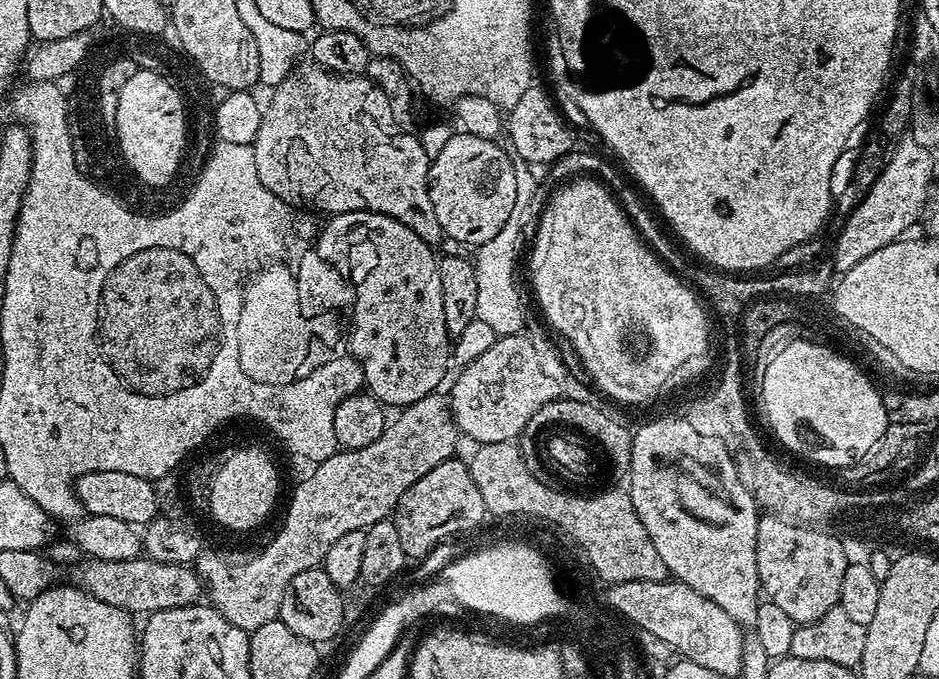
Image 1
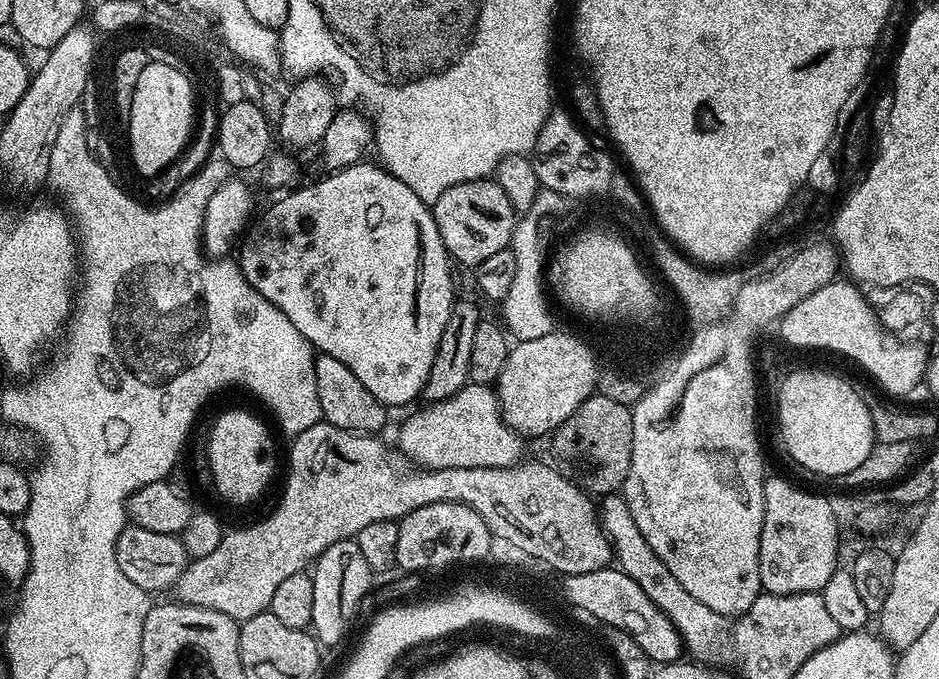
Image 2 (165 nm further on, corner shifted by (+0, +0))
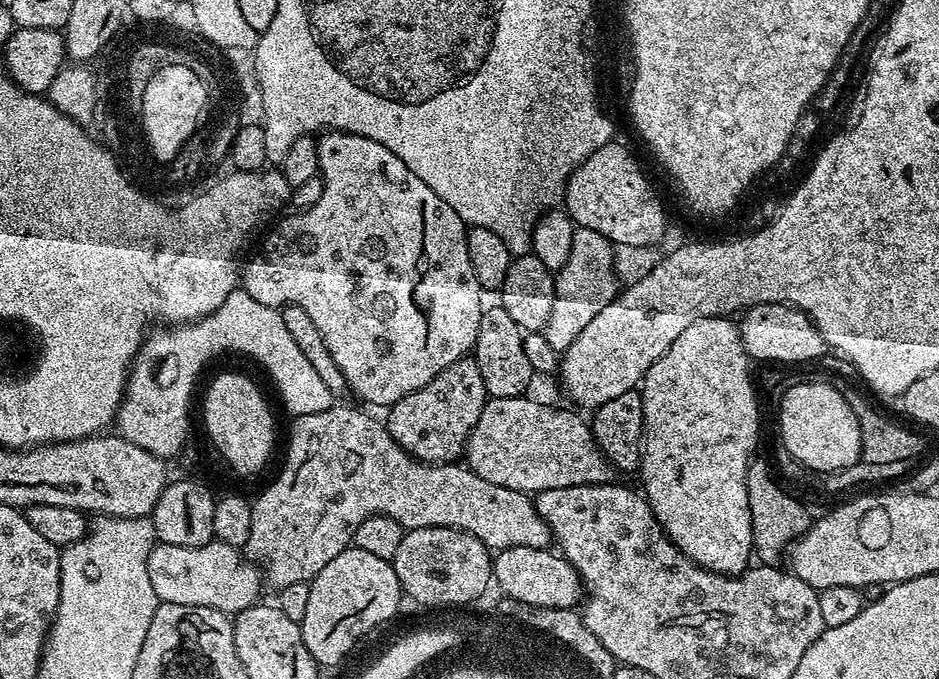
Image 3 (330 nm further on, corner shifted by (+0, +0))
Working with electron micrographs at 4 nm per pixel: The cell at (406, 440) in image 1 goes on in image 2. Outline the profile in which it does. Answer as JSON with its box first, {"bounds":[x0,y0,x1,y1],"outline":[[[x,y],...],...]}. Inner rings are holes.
{"bounds":[398,383,525,468],"outline":[[[467,383],[458,394],[429,403],[400,428],[398,447],[413,465],[429,468],[509,468],[525,459],[525,441],[505,422],[500,401],[486,384]]]}

